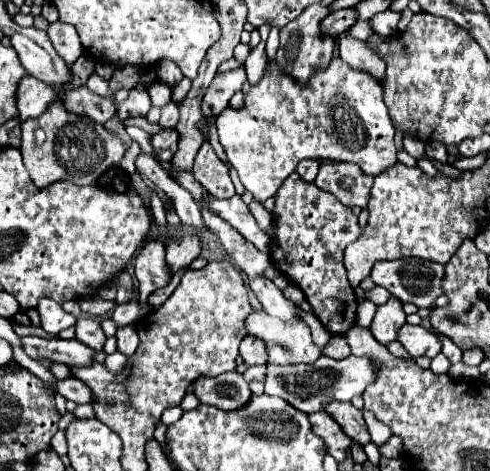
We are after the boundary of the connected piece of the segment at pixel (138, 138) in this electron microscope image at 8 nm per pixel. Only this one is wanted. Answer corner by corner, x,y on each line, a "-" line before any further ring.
126,127
125,130
132,137
132,141
136,141
140,145
142,153
146,153
146,155
150,155
150,157
156,159
156,153
154,153
154,149
150,145
150,135
144,129
140,129
140,127

